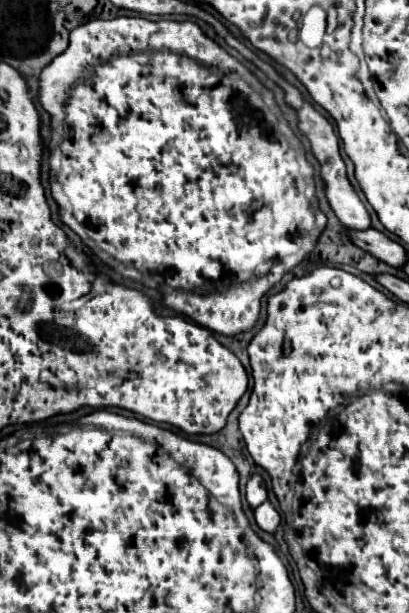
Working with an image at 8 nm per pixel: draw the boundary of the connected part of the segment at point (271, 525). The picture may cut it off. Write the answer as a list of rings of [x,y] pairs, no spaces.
[[[270,500],[262,502],[256,510],[254,510],[254,516],[256,516],[256,524],[266,530],[266,532],[276,532],[276,528],[280,526],[280,514],[278,510],[272,506]]]

